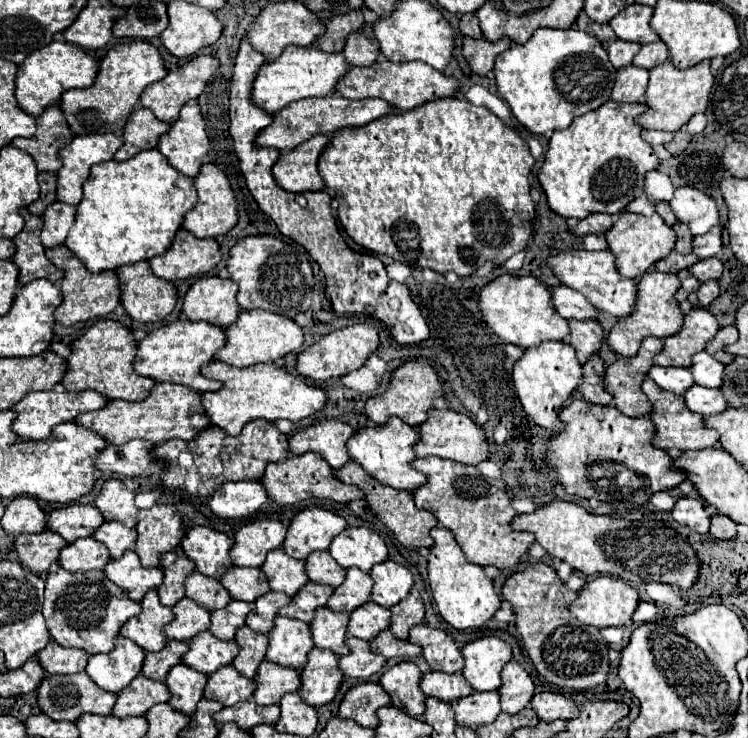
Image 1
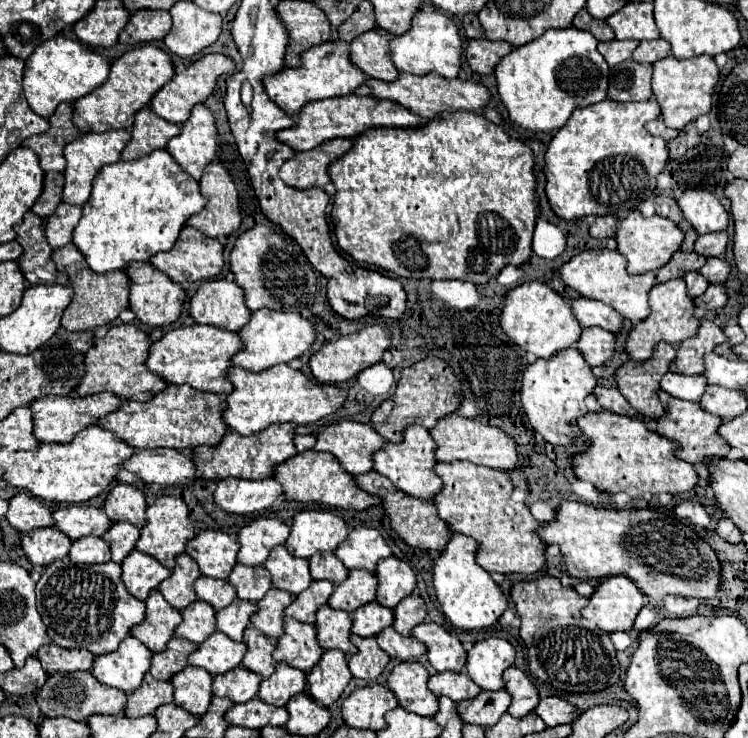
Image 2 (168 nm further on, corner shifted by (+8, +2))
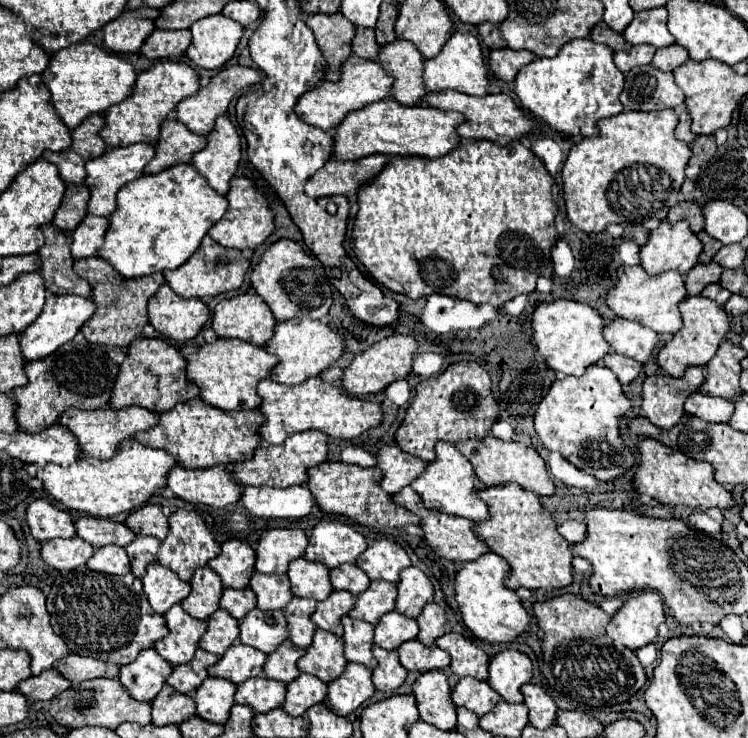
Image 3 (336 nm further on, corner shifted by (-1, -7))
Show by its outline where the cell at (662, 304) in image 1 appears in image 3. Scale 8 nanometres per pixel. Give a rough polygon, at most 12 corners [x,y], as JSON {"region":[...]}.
{"region":[[701,295],[681,301],[683,329],[657,355],[683,377],[705,367],[731,329],[725,309]]}

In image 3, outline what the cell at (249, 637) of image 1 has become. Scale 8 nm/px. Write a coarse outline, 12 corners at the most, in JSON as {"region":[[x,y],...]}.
{"region":[[291,641],[277,647],[263,667],[265,677],[291,683],[305,649]]}

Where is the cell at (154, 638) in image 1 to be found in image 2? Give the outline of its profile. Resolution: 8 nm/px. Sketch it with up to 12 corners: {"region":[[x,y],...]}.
{"region":[[158,590],[146,600],[144,622],[130,634],[162,652],[182,616]]}

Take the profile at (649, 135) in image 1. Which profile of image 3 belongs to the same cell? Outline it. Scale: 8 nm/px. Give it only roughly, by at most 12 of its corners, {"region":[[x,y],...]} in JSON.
{"region":[[685,109],[679,115],[677,137],[691,143],[697,135],[691,131],[691,117]]}

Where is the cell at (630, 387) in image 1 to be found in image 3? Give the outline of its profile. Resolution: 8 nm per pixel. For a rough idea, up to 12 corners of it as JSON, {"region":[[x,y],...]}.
{"region":[[689,367],[685,379],[647,377],[641,415],[661,429],[675,427],[685,399],[707,371]]}

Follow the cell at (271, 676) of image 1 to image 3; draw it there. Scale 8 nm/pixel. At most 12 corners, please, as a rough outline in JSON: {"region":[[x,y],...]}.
{"region":[[309,673],[287,685],[283,709],[299,717],[327,697],[327,685]]}

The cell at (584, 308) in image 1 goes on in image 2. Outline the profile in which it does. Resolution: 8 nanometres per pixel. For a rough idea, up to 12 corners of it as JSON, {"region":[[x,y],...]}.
{"region":[[570,298],[572,314],[582,326],[610,332],[624,318],[604,302]]}

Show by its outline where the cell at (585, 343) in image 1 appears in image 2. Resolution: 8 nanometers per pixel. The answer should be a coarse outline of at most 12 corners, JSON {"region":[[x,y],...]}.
{"region":[[584,328],[574,348],[588,366],[602,366],[614,352],[614,334]]}

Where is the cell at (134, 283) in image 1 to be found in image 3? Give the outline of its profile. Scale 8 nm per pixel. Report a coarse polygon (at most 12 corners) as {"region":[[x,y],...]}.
{"region":[[163,285],[149,323],[163,337],[189,341],[209,321],[201,299]]}

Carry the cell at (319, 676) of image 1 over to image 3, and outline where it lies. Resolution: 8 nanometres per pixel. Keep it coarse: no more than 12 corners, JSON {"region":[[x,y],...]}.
{"region":[[347,663],[327,703],[347,717],[373,693],[371,669]]}

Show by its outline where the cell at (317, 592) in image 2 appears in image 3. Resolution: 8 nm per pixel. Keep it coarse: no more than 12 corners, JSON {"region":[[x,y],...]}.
{"region":[[333,591],[317,603],[313,621],[343,635],[341,617],[355,607],[355,595]]}

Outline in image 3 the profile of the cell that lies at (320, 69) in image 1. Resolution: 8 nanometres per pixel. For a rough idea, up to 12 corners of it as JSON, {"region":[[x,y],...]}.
{"region":[[351,55],[341,81],[297,101],[303,121],[329,131],[389,97],[393,77]]}

